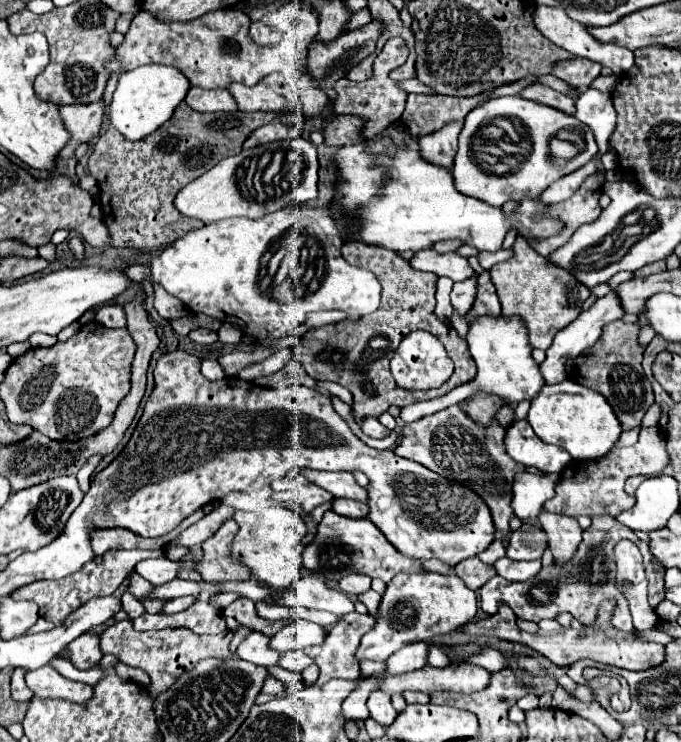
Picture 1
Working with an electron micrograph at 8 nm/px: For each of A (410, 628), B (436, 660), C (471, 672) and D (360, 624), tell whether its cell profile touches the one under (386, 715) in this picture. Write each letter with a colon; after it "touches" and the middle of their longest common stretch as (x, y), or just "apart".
A: apart
B: apart
C: touches (383, 691)
D: apart

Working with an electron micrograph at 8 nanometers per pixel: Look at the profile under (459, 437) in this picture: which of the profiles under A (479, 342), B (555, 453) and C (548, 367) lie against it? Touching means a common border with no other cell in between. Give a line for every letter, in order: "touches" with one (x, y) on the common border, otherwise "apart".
A: touches (434, 413)
B: touches (508, 453)
C: apart

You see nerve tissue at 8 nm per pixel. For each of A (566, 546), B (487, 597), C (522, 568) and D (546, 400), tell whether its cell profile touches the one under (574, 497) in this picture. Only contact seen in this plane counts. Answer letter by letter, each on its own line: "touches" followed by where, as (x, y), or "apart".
A: touches (559, 513)
B: touches (604, 513)
C: apart
D: touches (593, 458)

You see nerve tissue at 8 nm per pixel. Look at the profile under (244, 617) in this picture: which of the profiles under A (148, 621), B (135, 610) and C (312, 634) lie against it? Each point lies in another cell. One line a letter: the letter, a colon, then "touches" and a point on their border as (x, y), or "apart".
A: touches (224, 619)
B: apart
C: touches (278, 631)

